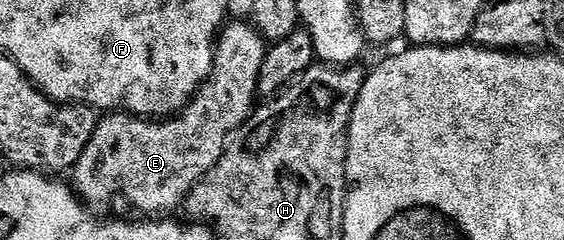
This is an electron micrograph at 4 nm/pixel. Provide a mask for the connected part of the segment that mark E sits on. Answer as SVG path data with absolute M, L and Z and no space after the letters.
M231 23L217 37L207 81L174 118L144 118L117 111L100 119L73 169L73 188L84 204L99 210L114 196L123 195L139 211L136 213L163 218L174 213L171 211L217 166L223 149L256 107L257 78L269 47L250 23Z

